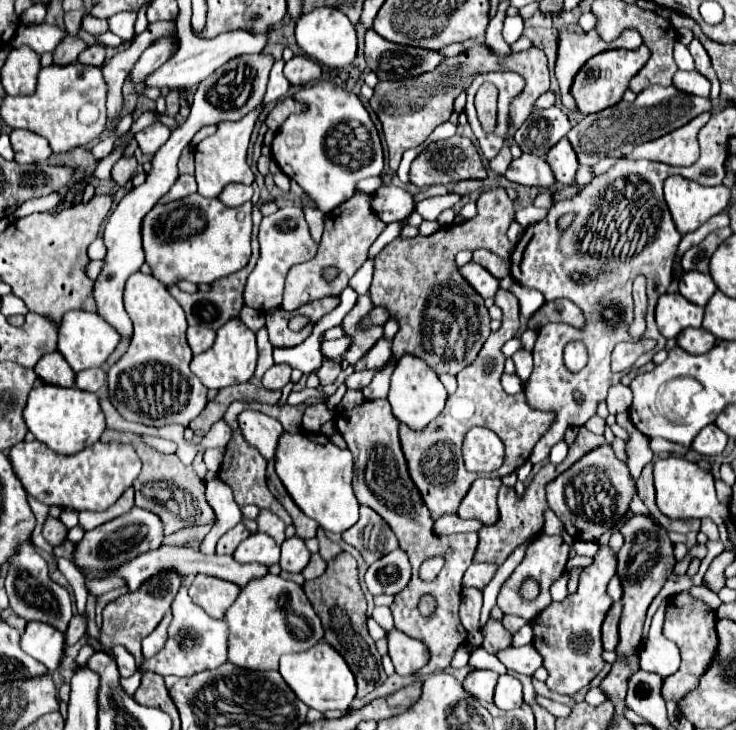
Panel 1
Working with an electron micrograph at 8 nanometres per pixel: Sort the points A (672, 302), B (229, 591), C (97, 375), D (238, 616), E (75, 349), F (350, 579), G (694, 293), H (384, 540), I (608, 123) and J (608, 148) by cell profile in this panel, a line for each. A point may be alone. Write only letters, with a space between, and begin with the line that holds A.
A
B
C
D
E
F
G
H
I J

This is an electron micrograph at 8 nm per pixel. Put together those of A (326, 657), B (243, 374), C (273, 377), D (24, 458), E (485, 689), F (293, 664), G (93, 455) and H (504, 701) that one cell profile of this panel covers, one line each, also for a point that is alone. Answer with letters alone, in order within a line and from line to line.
A F
B
C
D G
E
H

